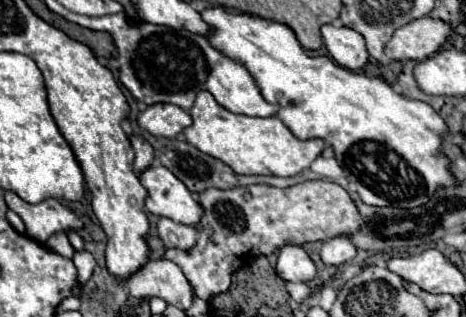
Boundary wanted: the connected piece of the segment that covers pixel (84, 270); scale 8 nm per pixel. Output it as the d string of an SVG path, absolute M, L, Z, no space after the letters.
M78 251L74 253L72 261L77 268L78 283L84 285L94 271L94 257L88 251Z

